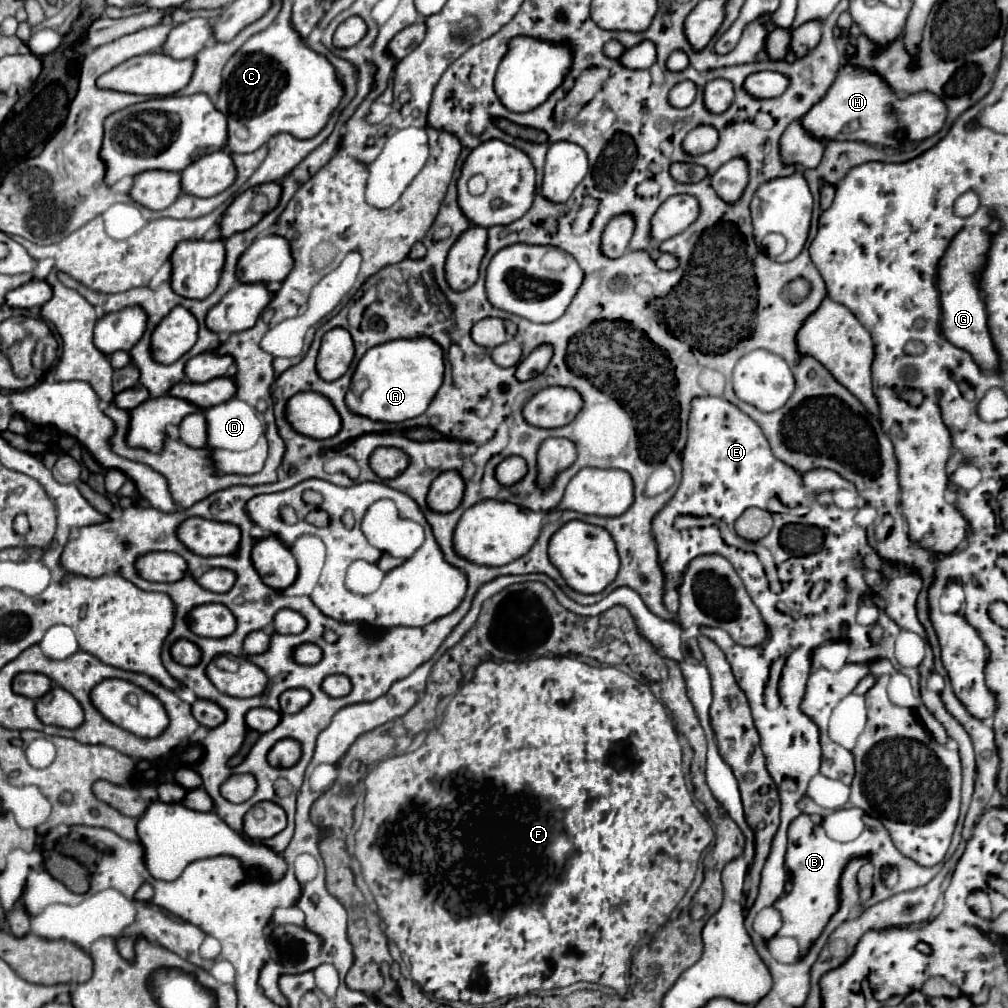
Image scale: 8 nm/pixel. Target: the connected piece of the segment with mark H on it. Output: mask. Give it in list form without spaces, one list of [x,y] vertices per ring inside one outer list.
[[[844,62],[826,96],[800,120],[802,126],[822,140],[860,140],[874,146],[896,148],[894,132],[906,128],[912,142],[934,136],[946,122],[946,104],[932,92],[898,96],[882,76],[856,64]]]

